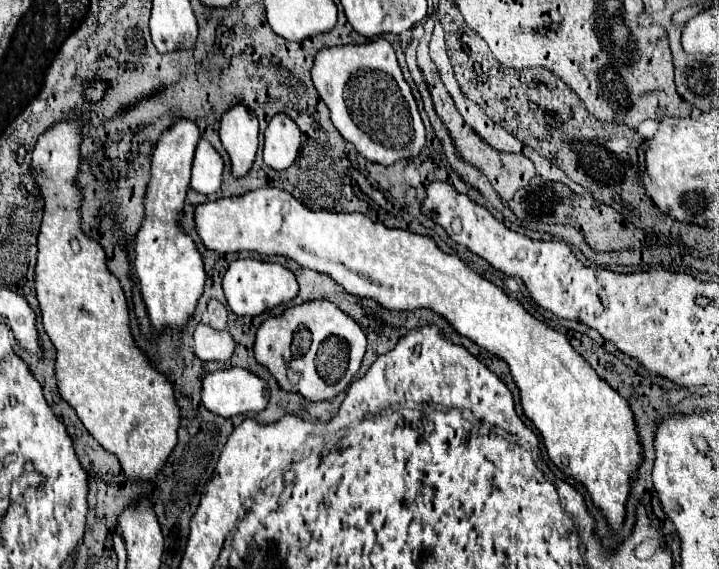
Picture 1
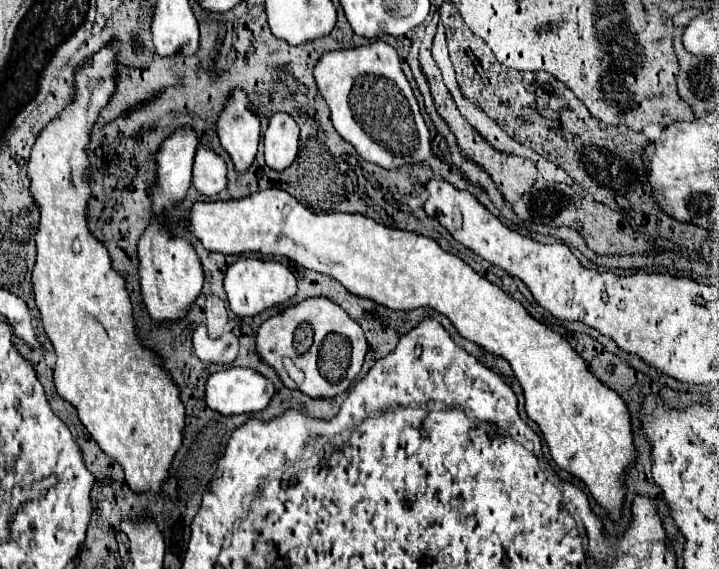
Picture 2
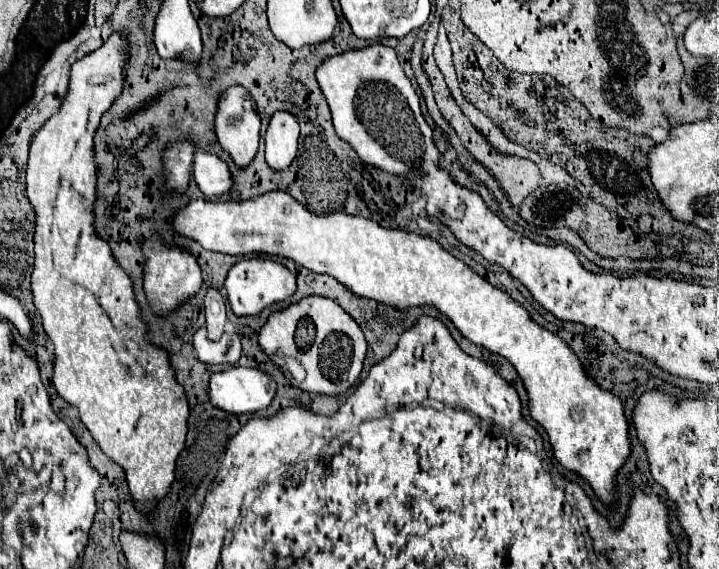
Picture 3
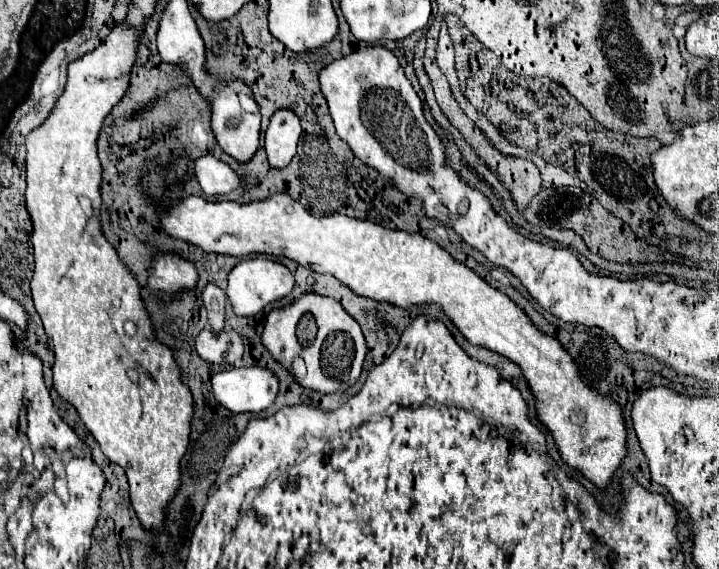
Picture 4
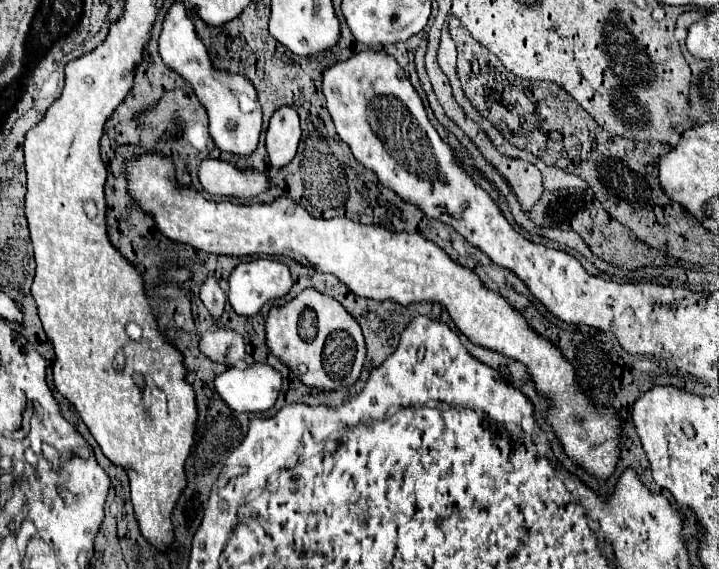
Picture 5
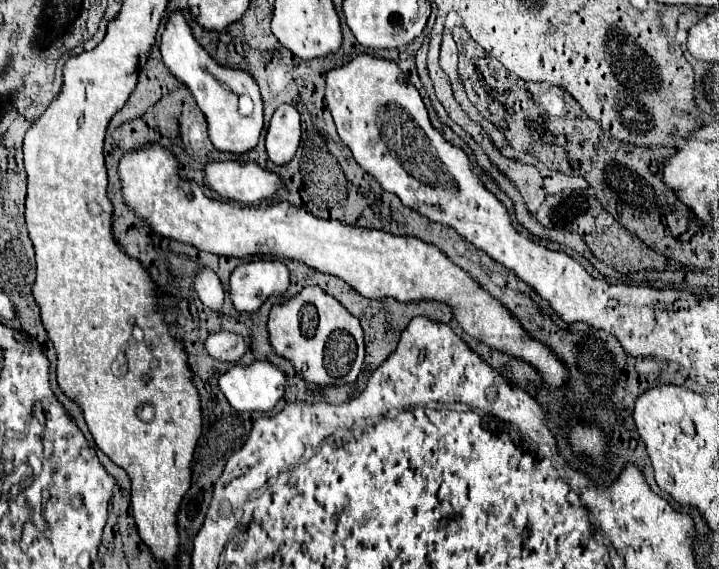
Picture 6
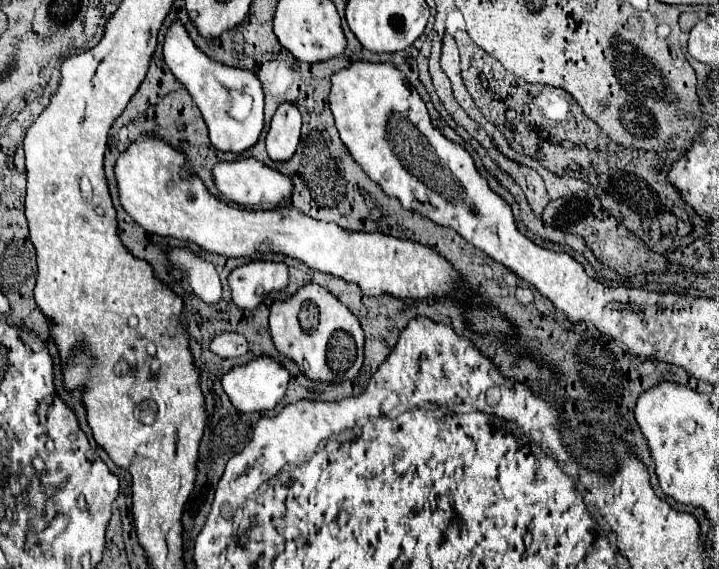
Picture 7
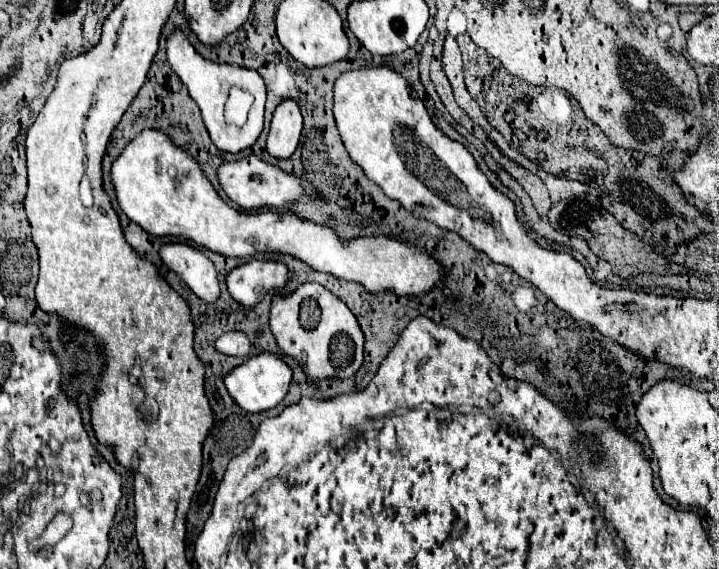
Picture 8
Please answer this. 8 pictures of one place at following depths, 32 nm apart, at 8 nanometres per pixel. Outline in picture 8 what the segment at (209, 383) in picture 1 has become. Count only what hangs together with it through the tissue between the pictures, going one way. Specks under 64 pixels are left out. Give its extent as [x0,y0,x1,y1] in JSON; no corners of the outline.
[224,352,292,412]

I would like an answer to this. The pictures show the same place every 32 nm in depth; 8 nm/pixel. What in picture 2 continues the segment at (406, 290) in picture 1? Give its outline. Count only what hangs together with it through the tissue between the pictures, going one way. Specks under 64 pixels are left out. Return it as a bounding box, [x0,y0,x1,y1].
[186,188,636,520]

